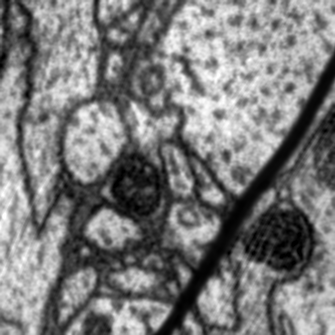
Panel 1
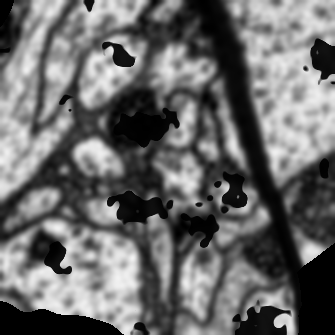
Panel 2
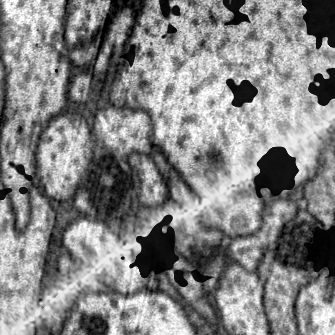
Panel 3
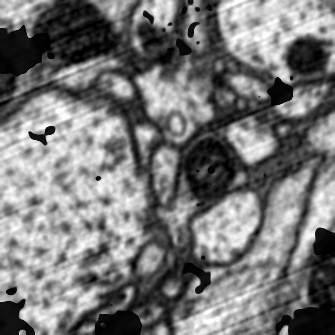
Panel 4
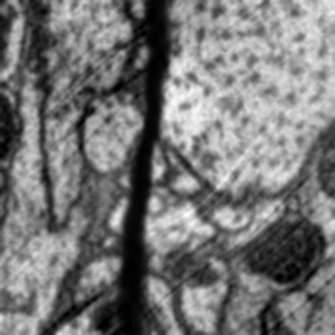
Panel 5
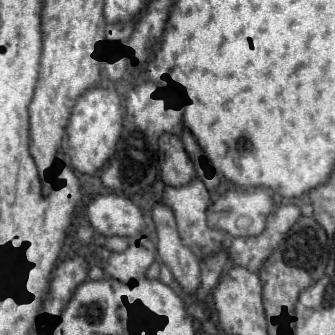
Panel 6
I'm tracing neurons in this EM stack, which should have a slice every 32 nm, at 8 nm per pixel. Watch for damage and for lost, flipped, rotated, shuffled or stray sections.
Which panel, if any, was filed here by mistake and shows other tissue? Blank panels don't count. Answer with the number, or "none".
none

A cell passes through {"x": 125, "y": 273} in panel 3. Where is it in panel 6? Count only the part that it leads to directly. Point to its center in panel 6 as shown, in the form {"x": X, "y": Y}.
{"x": 128, "y": 267}

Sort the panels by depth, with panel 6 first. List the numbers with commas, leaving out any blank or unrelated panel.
6, 3, 2, 1, 5, 4

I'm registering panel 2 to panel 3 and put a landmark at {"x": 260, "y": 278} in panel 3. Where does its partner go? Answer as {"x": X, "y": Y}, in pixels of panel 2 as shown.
{"x": 224, "y": 264}

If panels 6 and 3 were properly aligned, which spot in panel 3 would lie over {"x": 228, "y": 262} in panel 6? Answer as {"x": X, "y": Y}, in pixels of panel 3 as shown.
{"x": 226, "y": 264}

